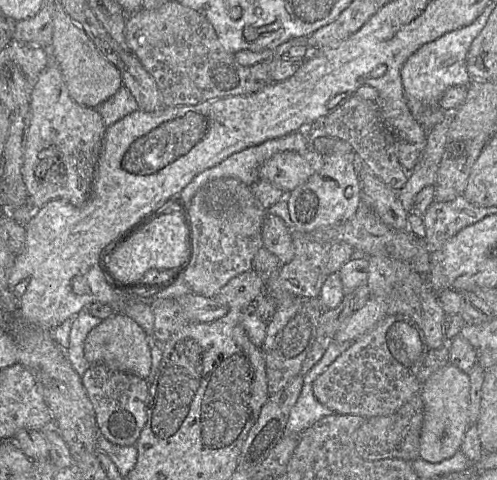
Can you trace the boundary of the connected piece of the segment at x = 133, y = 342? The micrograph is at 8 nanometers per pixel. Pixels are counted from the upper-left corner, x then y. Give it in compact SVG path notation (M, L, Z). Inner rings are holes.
M114 313L89 332L84 344L84 355L89 364L104 364L110 369L144 379L149 376L151 369L151 349L146 332L124 313Z

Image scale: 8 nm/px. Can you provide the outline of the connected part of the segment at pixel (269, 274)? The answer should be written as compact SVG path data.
M264 246L257 251L252 261L252 269L264 279L264 292L275 300L275 314L267 325L266 336L261 345L270 395L278 392L300 373L303 361L316 339L319 319L324 310L320 303L320 295L318 298L298 296L281 286L281 266L279 258Z

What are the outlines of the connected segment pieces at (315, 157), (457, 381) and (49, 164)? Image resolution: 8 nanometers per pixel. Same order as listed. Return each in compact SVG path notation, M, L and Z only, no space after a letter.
M312 148L304 152L279 152L262 164L259 178L268 180L289 193L318 172L324 159L325 154Z
M451 363L438 369L426 379L421 388L424 417L419 457L437 463L454 456L459 450L469 427L469 393L469 375Z
M55 61L33 81L30 107L32 116L22 176L31 205L35 210L51 200L62 199L76 207L82 207L91 194L107 130L102 116L96 108L83 106L71 97L61 69Z

